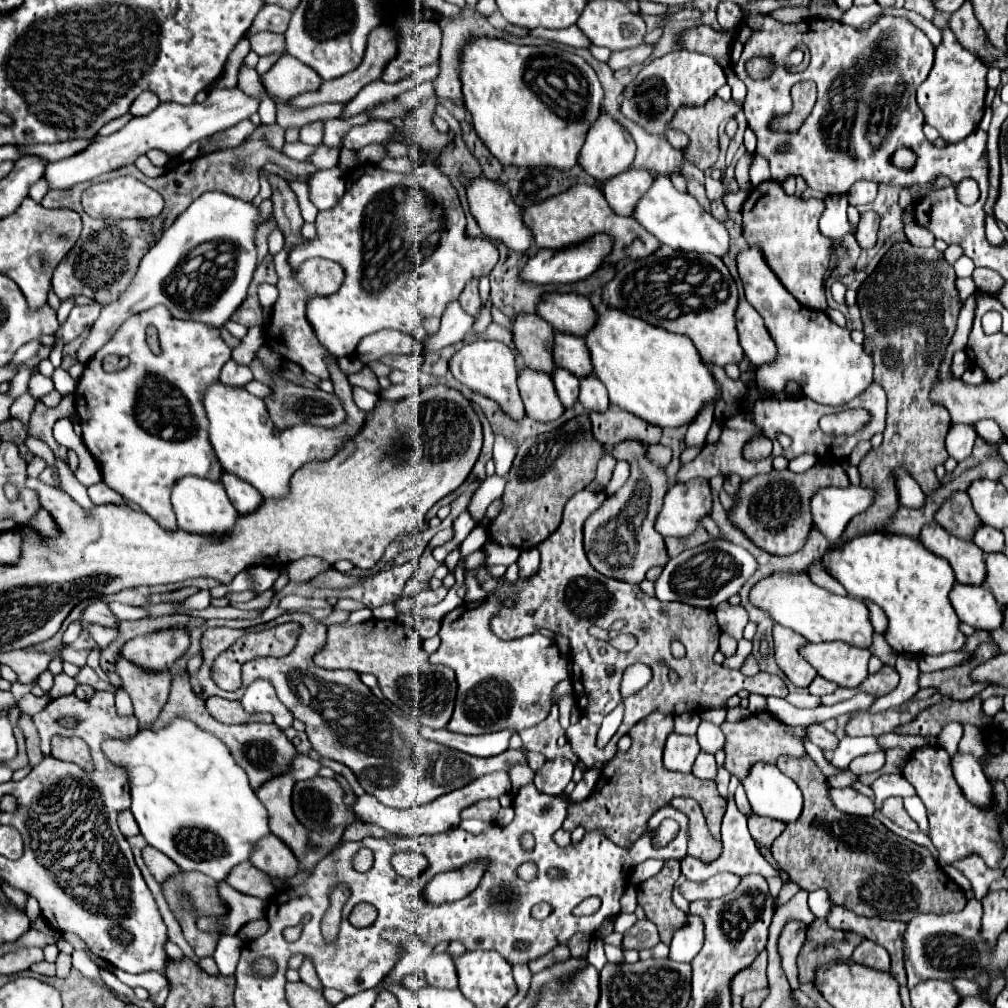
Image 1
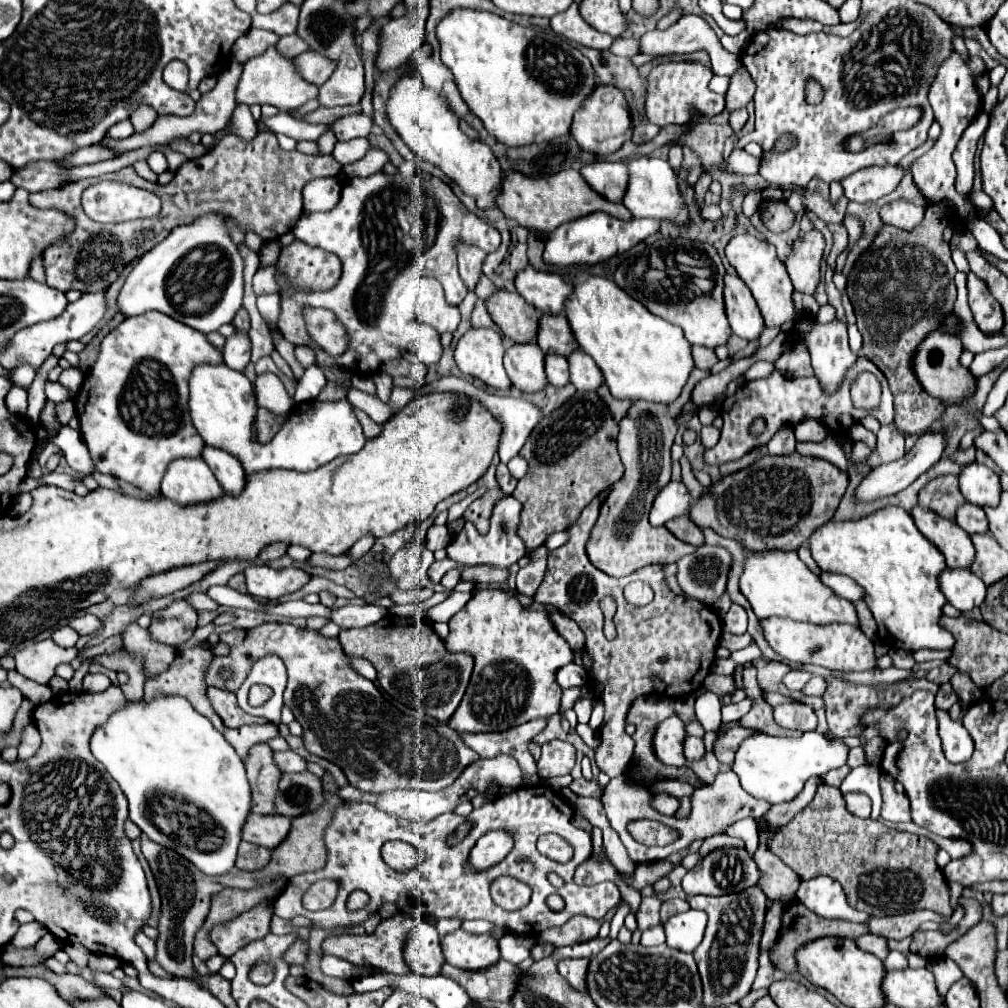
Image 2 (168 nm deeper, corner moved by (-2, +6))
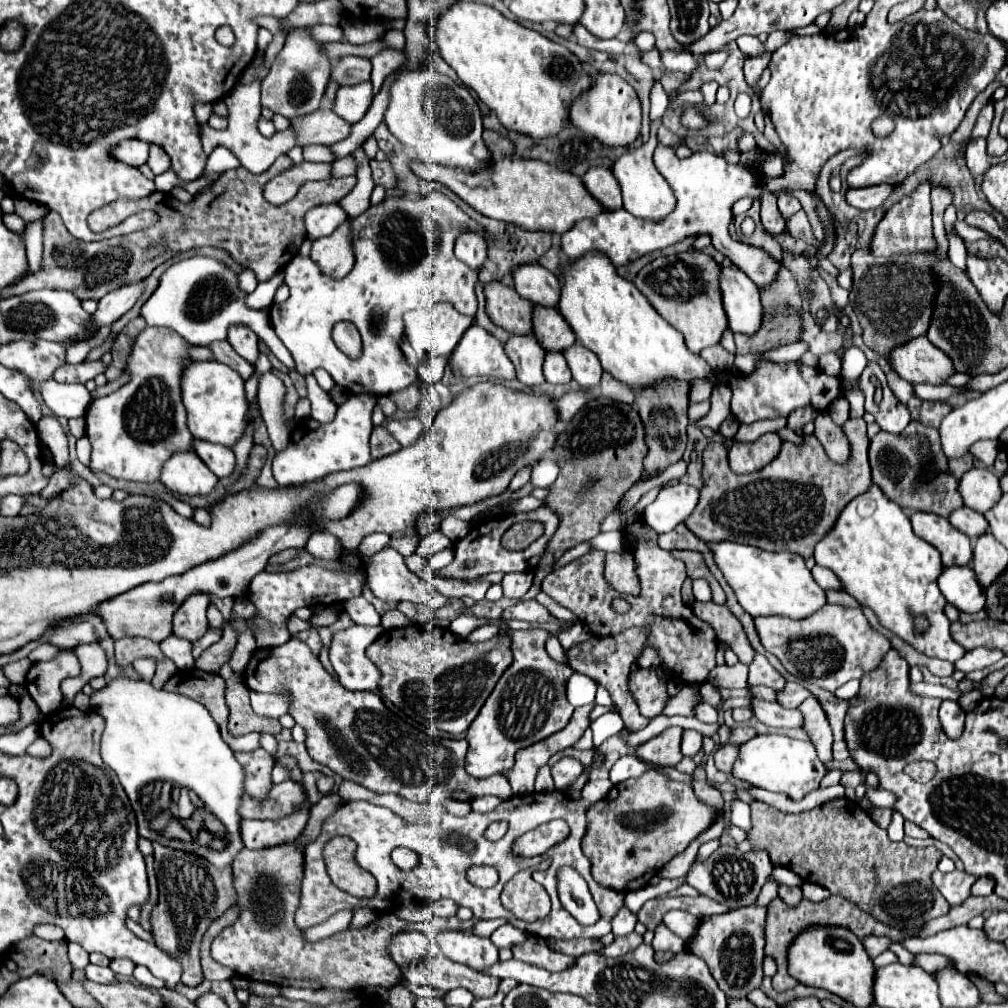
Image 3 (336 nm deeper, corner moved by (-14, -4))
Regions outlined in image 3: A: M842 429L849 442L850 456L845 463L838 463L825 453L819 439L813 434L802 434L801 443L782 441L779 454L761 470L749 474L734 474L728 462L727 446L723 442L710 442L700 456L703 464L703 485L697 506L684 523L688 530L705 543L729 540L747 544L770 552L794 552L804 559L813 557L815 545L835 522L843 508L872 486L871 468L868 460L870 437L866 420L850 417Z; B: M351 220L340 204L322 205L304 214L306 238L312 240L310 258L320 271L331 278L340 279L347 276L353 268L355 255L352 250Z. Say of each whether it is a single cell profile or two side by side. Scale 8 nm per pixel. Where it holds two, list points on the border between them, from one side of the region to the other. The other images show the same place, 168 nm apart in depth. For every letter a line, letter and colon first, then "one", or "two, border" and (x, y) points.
A: one
B: two, border (347, 218), (331, 233), (313, 241)

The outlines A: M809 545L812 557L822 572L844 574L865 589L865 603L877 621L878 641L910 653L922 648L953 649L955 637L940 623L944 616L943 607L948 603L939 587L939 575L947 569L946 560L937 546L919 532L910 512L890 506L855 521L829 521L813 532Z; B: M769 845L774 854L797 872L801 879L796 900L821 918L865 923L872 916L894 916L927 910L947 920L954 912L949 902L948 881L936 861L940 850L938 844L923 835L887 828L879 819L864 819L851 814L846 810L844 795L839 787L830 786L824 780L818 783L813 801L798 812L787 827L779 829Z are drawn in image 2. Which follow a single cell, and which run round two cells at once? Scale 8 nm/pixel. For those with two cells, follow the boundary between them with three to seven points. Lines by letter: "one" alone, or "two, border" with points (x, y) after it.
A: one
B: two, border (801, 881), (818, 876), (830, 876), (840, 884), (846, 901), (850, 905), (872, 915)

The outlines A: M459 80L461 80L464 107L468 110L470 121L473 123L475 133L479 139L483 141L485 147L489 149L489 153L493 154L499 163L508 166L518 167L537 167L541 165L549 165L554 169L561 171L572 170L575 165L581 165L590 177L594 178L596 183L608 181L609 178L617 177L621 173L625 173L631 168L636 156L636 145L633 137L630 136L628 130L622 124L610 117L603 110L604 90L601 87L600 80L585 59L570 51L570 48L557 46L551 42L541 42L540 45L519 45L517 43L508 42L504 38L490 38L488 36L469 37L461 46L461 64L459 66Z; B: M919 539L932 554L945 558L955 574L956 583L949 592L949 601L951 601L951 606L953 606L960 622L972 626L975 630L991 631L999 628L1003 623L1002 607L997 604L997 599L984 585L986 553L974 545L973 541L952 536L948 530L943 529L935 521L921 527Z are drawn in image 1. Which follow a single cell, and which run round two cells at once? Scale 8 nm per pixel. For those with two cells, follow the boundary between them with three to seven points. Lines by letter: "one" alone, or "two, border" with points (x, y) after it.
A: two, border (603, 110), (586, 132), (584, 142), (577, 156), (578, 164)
B: two, border (956, 583), (970, 584), (983, 585)

